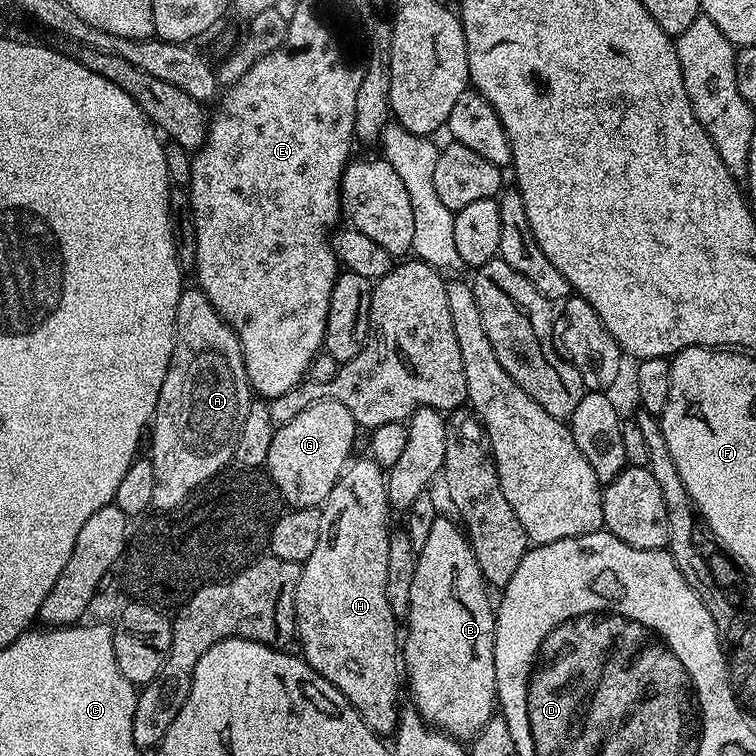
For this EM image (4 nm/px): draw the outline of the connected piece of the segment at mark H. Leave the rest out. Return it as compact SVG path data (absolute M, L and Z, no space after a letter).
M353 459L325 498L320 513L320 533L314 554L304 561L296 587L296 636L302 658L322 678L326 678L358 710L358 714L381 738L395 733L402 703L402 664L398 659L396 615L386 602L386 558L388 557L388 481L385 469L375 460Z

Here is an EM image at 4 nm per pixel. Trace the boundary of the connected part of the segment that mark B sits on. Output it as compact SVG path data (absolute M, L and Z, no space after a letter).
M444 514L437 515L434 527L426 538L426 546L422 546L417 555L406 621L408 637L402 640L402 660L406 665L406 688L412 691L411 707L427 724L461 742L468 742L482 726L486 726L498 708L494 674L496 614L493 601L492 604L488 601L489 585L480 572L468 537L458 527L457 521L452 520L447 520Z

